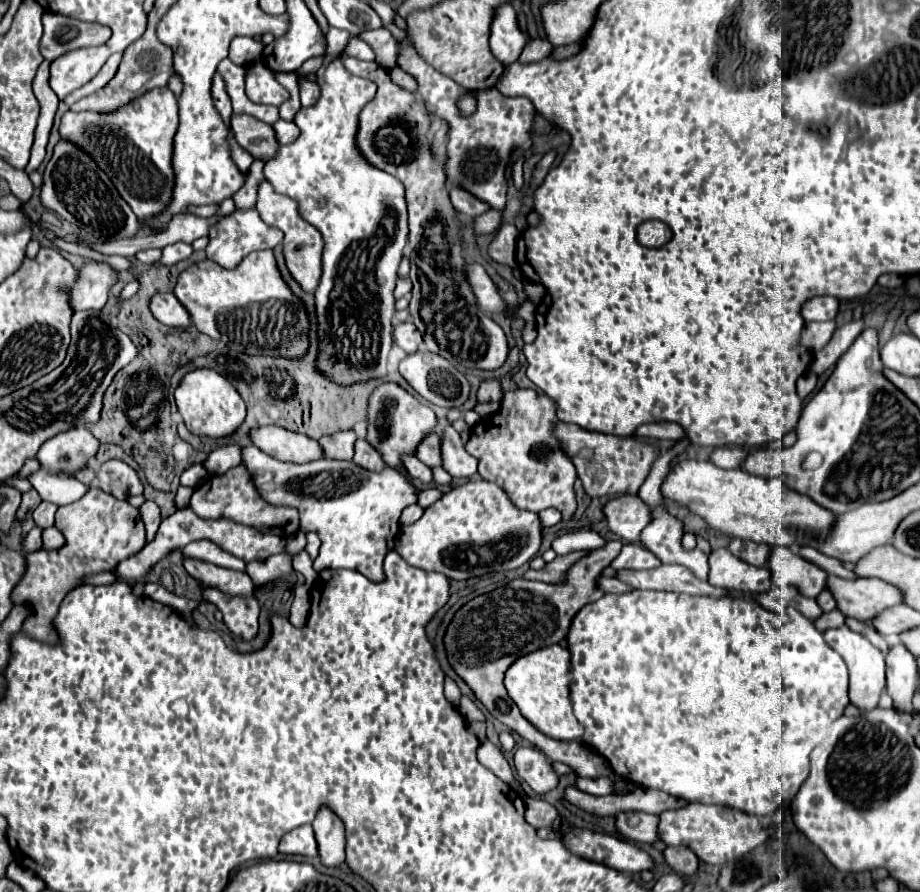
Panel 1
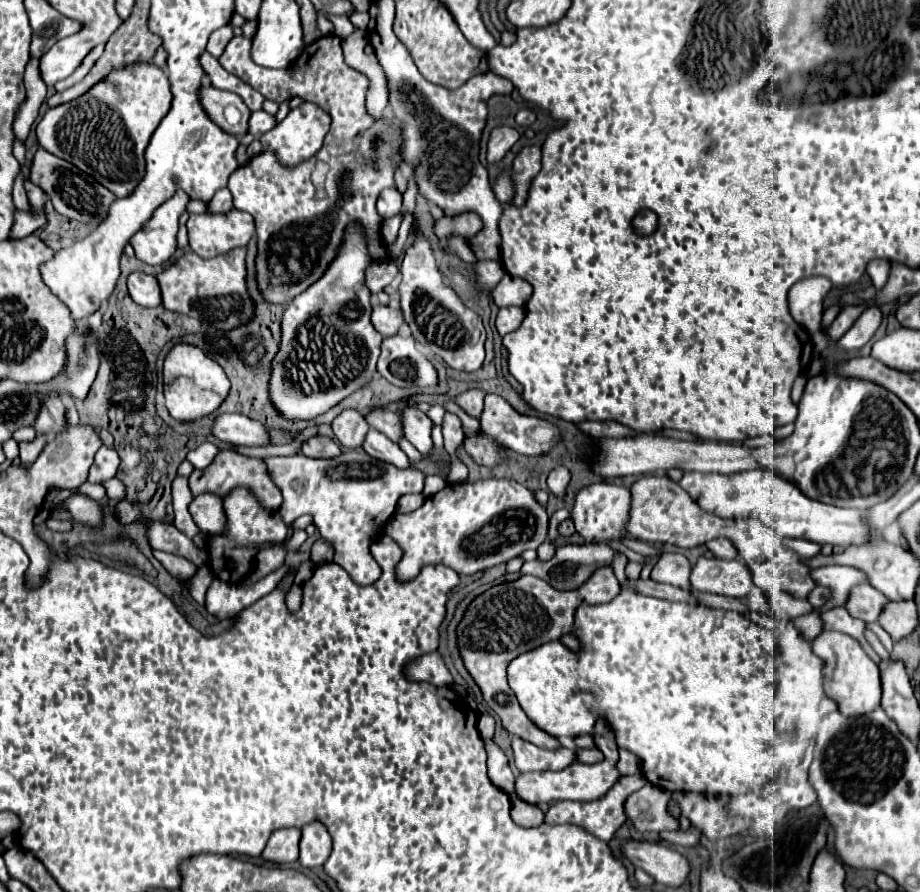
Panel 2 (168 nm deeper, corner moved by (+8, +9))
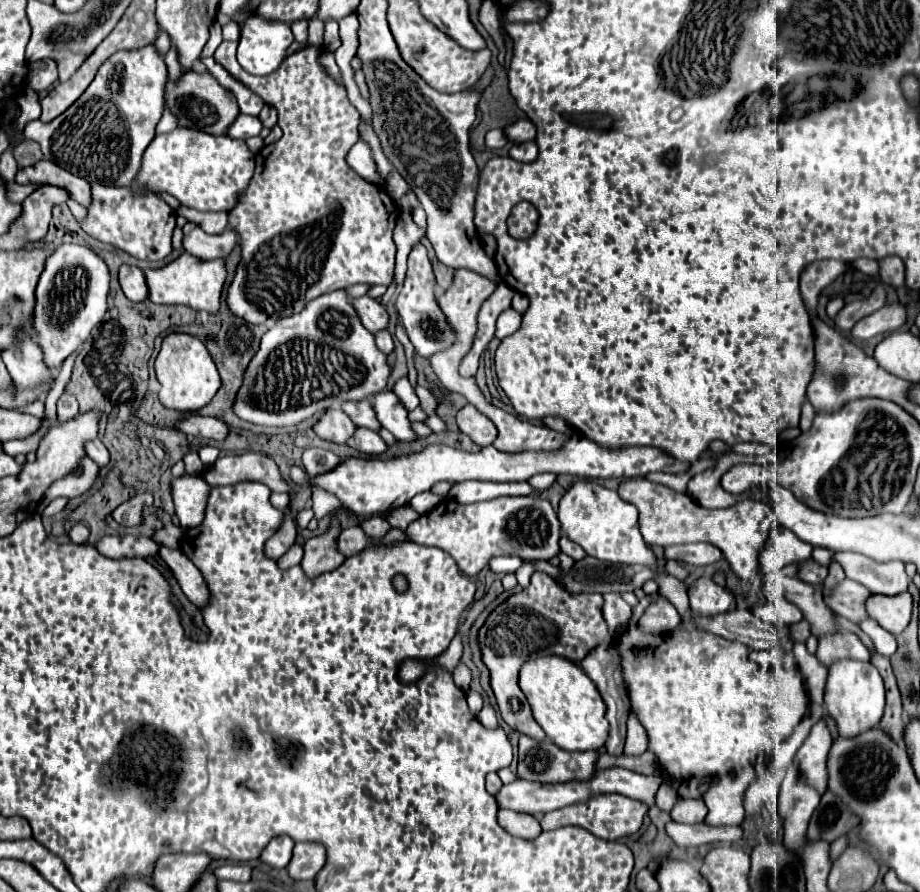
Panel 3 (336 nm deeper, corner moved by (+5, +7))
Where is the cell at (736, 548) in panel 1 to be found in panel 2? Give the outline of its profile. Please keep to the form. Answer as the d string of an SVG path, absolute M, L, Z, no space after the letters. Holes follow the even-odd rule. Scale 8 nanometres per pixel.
M714 538L714 540L706 542L706 548L708 548L710 552L714 552L714 556L724 558L724 560L740 558L740 554L738 554L738 550L736 550L734 542L732 542L732 540L728 540L728 538Z

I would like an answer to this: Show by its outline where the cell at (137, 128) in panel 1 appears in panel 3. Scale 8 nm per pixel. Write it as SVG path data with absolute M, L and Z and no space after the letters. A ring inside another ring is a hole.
M153 44L137 50L119 50L101 64L93 82L81 94L79 100L75 100L61 116L57 116L49 124L43 124L41 120L29 122L23 130L23 136L39 142L47 160L55 162L57 166L63 166L75 176L85 178L87 182L129 186L141 168L141 156L145 148L155 138L155 126L163 114L165 82L167 66Z

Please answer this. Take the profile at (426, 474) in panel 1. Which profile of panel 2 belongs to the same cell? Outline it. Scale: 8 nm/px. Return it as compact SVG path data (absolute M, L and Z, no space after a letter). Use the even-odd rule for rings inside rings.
M370 430L366 440L364 440L364 450L382 462L394 464L398 468L410 468L410 460L408 456L402 452L402 448L398 444L392 444L392 440L388 440L384 434Z

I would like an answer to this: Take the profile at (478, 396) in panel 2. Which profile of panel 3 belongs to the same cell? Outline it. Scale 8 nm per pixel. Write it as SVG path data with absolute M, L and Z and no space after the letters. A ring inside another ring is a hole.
M467 404L457 412L457 426L481 448L491 446L497 438L495 424L485 414L481 414L473 404Z

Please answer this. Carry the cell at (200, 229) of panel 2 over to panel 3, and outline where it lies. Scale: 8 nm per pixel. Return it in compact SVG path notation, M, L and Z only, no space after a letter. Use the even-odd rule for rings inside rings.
M187 222L183 226L183 248L185 252L201 258L201 260L215 260L215 258L225 258L233 246L235 246L237 238L233 230L225 230L225 234L219 236L211 236L207 232L201 230L201 226L195 226L193 222Z

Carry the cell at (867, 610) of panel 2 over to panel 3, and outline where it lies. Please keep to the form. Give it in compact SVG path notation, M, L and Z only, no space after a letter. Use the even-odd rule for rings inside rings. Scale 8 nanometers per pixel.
M841 580L833 590L825 590L823 588L823 598L825 604L837 614L843 616L855 624L859 624L863 618L867 618L867 612L863 608L863 602L871 596L871 592L855 582L855 580Z

